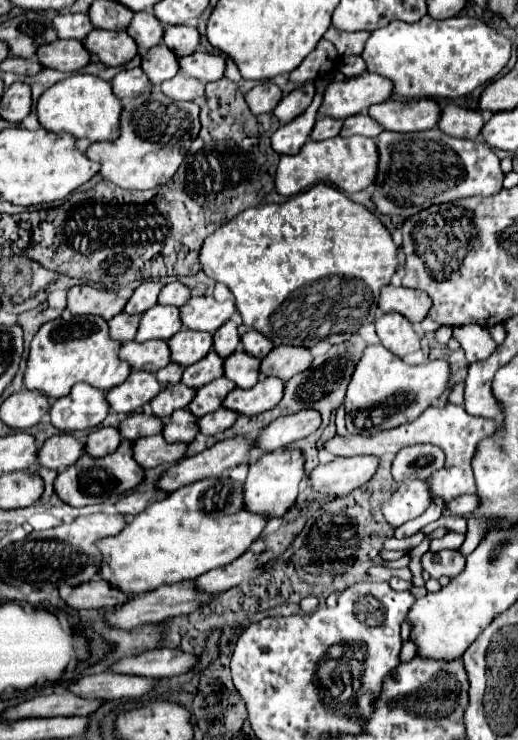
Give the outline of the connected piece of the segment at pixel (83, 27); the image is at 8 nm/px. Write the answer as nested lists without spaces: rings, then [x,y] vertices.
[[[63,13],[53,19],[59,39],[85,39],[89,29],[95,29],[89,15],[83,13]]]

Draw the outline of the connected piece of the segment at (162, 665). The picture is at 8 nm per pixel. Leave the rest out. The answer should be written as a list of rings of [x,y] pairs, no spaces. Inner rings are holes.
[[[151,649],[137,657],[125,657],[119,663],[111,667],[111,671],[117,673],[129,673],[129,675],[141,675],[141,677],[173,677],[183,675],[191,671],[199,663],[201,655],[197,653],[183,653],[177,649]]]

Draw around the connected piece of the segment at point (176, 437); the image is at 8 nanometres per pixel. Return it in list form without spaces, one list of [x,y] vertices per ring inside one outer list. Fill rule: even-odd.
[[[181,409],[175,411],[171,415],[171,419],[165,421],[165,429],[163,429],[163,437],[169,443],[191,443],[197,437],[197,417],[189,411],[189,409]]]

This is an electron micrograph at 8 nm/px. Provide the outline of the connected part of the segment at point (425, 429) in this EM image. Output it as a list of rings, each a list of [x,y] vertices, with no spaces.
[[[447,403],[445,407],[429,407],[425,409],[415,421],[393,427],[393,429],[385,429],[379,431],[377,435],[371,437],[339,437],[335,435],[331,441],[325,443],[325,449],[329,449],[335,455],[341,457],[353,457],[353,455],[375,455],[375,457],[385,457],[385,455],[395,455],[399,449],[409,447],[409,445],[417,445],[417,443],[431,443],[437,445],[445,451],[447,459],[445,459],[445,467],[439,469],[437,473],[433,473],[427,483],[431,489],[433,497],[441,497],[443,503],[453,501],[459,495],[467,495],[467,493],[475,493],[477,485],[473,479],[473,469],[471,469],[471,461],[473,455],[477,451],[477,443],[481,439],[487,439],[489,435],[497,433],[497,427],[501,427],[501,421],[497,419],[481,419],[481,417],[471,417],[461,405],[453,405]]]

